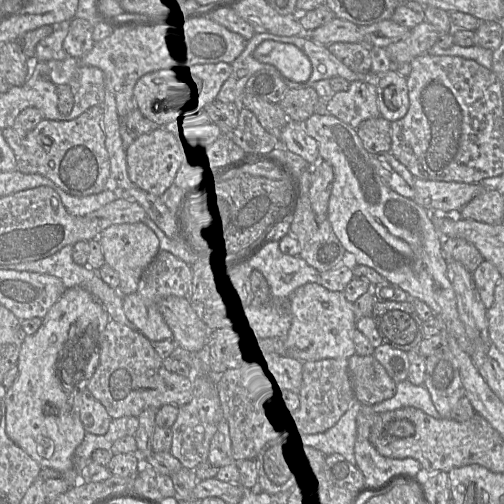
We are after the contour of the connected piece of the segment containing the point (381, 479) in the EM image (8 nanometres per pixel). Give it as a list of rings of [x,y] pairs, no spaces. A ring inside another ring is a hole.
[[[362,404],[356,418],[357,434],[354,455],[357,468],[364,476],[366,485],[374,488],[387,484],[397,476],[421,478],[421,464],[413,458],[393,459],[382,456],[370,442],[370,431],[375,412],[372,405]]]

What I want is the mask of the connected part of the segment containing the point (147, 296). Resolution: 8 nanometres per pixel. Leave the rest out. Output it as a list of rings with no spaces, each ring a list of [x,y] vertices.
[[[158,251],[155,258],[143,271],[137,291],[123,296],[123,311],[136,330],[151,342],[173,339],[173,333],[158,309],[158,303],[167,297],[185,297],[189,299],[193,273],[190,265],[166,251]]]

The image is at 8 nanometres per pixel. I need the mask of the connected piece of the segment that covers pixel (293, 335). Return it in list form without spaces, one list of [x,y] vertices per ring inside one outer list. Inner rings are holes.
[[[307,283],[293,291],[289,297],[289,304],[291,326],[284,343],[284,356],[306,362],[322,359],[349,359],[356,353],[354,345],[356,318],[353,303],[345,298],[343,292],[330,291],[318,283]]]

